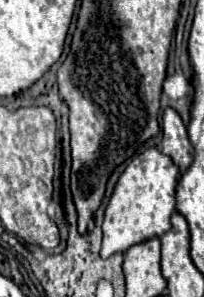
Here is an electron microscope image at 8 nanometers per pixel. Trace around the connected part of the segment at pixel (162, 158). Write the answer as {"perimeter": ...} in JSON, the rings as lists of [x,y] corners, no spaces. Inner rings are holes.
{"perimeter":[[[146,149],[144,153],[130,159],[106,207],[104,225],[102,225],[104,241],[100,251],[104,259],[114,253],[124,253],[136,243],[148,241],[152,237],[162,237],[172,227],[170,215],[176,205],[178,175],[180,175],[178,167],[158,149]]]}

